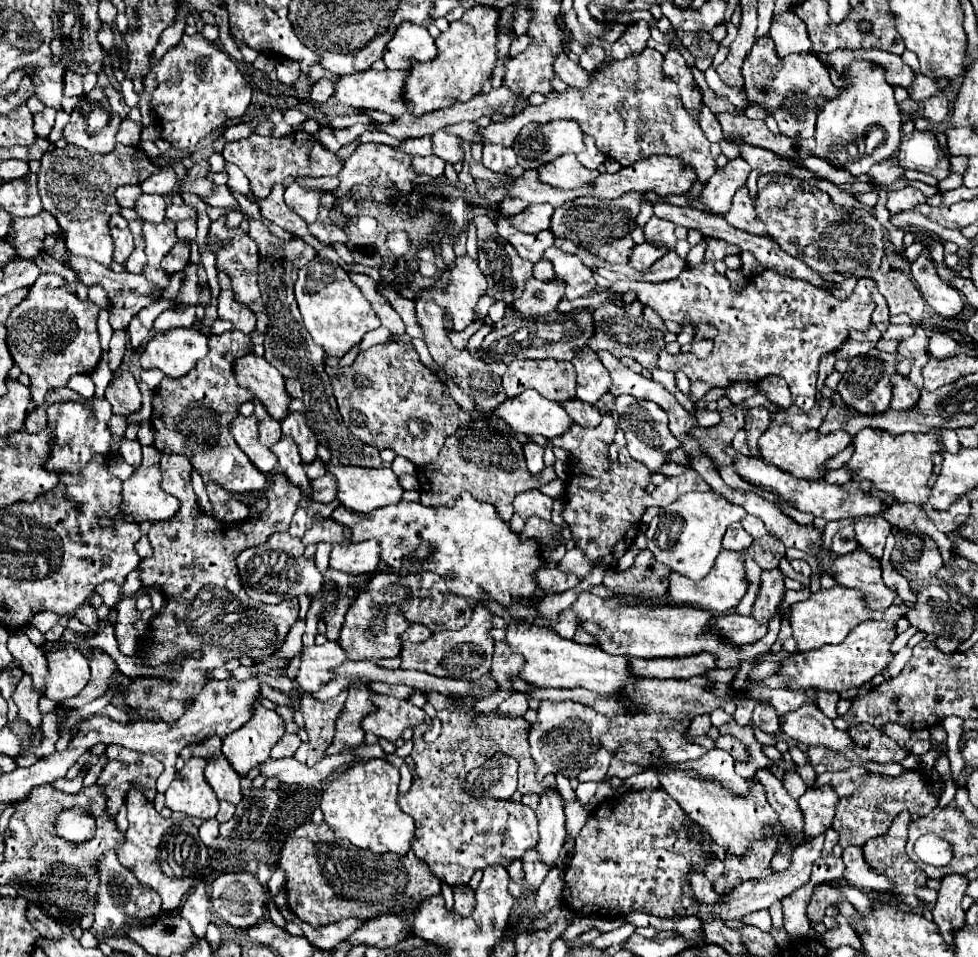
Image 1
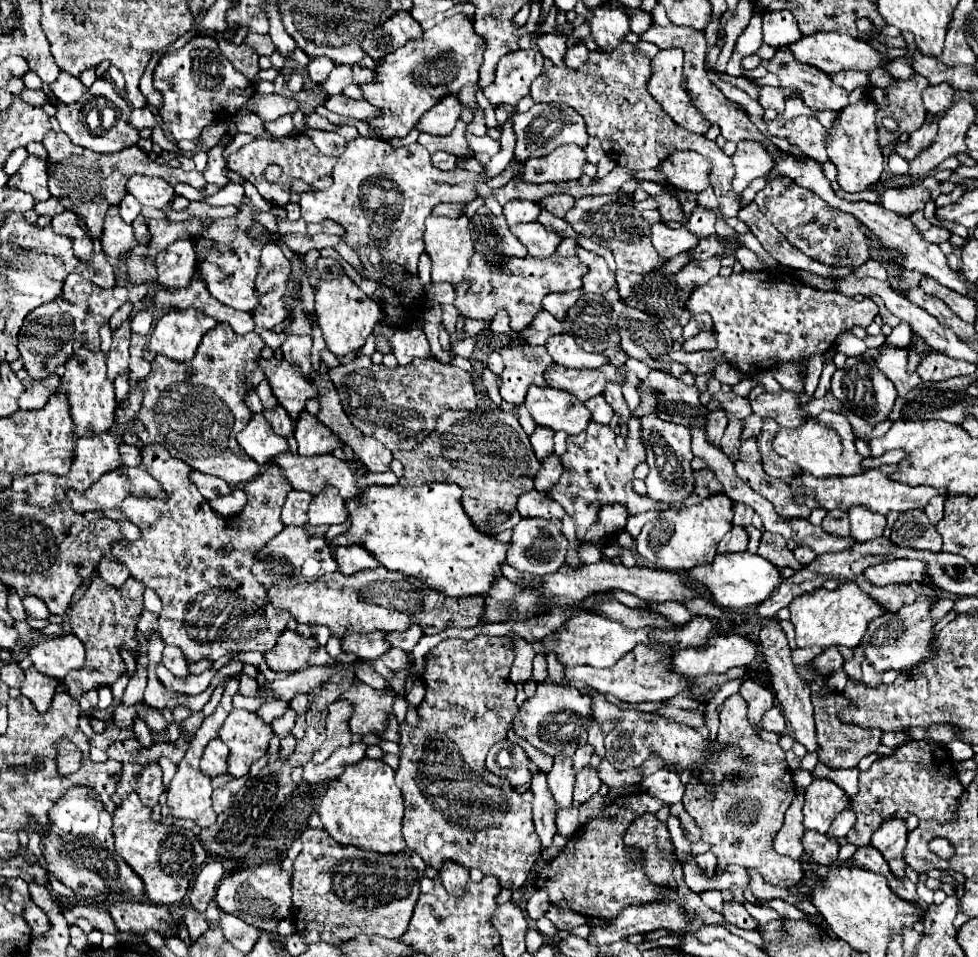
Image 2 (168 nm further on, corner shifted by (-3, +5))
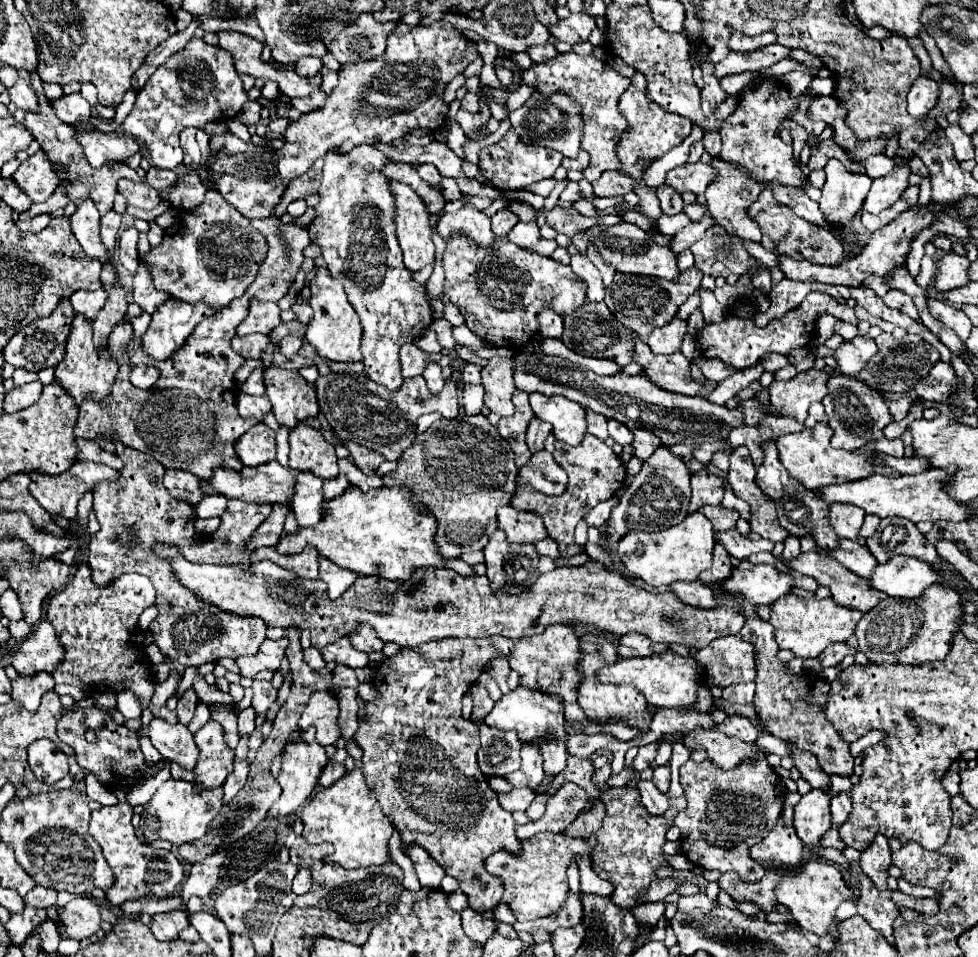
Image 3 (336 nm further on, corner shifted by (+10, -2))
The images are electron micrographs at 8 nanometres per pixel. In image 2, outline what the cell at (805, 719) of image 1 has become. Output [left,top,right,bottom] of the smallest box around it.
[762,706,786,734]

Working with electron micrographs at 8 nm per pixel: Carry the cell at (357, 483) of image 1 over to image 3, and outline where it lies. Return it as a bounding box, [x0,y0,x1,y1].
[209,461,299,503]

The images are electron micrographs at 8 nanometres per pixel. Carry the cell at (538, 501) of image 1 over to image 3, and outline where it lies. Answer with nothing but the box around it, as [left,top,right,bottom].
[497,505,547,543]

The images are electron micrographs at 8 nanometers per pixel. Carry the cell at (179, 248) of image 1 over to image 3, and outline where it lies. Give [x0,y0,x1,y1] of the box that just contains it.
[133,263,171,313]

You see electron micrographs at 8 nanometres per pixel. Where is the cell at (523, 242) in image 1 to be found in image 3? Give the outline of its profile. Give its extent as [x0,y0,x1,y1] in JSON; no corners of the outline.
[507,223,557,257]

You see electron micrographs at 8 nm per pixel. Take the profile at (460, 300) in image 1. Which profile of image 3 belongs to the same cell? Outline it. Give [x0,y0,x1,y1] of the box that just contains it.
[393,181,435,271]

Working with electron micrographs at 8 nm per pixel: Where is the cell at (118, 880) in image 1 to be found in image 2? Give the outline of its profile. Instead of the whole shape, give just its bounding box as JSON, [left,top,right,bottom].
[42,786,142,900]

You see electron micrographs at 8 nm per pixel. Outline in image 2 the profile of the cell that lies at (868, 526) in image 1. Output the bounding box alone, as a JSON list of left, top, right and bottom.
[848,506,886,542]

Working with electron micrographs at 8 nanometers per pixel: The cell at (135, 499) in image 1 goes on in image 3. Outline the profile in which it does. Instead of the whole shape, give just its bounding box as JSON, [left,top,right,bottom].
[29,461,121,519]

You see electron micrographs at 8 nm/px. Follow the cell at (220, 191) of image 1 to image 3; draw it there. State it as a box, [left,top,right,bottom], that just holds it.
[25,73,147,216]

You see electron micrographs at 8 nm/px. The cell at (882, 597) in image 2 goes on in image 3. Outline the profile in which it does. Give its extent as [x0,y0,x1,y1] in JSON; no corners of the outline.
[789,551,887,613]

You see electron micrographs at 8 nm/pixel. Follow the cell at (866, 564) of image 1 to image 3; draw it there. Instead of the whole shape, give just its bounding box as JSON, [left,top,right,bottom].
[871,555,939,599]

